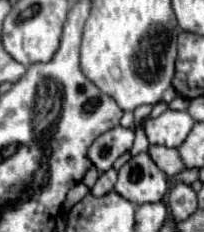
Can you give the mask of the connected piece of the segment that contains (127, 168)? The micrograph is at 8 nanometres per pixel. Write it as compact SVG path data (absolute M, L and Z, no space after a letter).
M144 151L122 165L114 189L134 205L154 203L162 201L164 193L168 191L168 177Z

